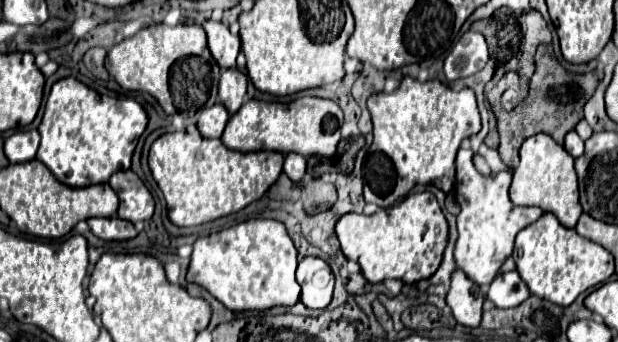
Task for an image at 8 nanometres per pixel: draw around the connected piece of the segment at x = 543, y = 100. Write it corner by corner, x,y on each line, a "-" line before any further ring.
546,47
538,49
536,55
536,73
530,79
530,93
528,97
514,107
512,111
504,111
500,101
492,97
492,111
498,119
498,133
500,133
500,157
502,161
514,169
518,165
518,149
520,145
536,135
536,133
548,133
556,143
562,145
564,135
576,127
576,123
584,115
584,103
594,95
594,89
598,85
598,77
594,73
568,73
564,67
546,53

